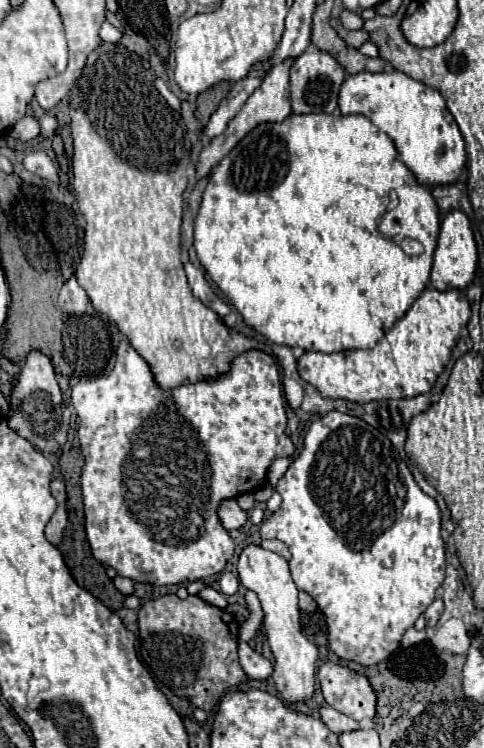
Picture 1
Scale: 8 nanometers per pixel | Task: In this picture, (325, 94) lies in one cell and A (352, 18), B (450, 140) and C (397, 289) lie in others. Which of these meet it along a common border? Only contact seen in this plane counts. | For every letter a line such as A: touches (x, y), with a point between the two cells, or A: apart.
A: apart
B: touches (338, 93)
C: touches (314, 112)

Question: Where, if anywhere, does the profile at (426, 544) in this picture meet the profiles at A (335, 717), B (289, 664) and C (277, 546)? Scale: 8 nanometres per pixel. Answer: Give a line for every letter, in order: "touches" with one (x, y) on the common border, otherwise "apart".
A: apart
B: touches (291, 577)
C: touches (283, 542)

